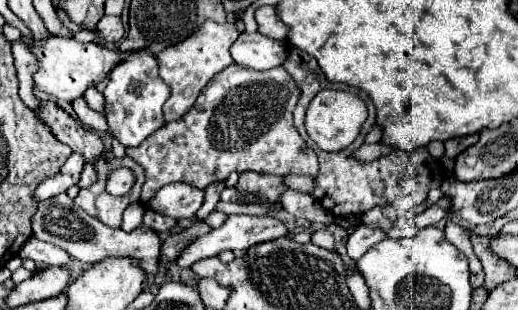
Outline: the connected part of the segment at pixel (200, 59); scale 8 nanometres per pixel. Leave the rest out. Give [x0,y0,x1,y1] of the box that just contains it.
[156,21,238,123]

